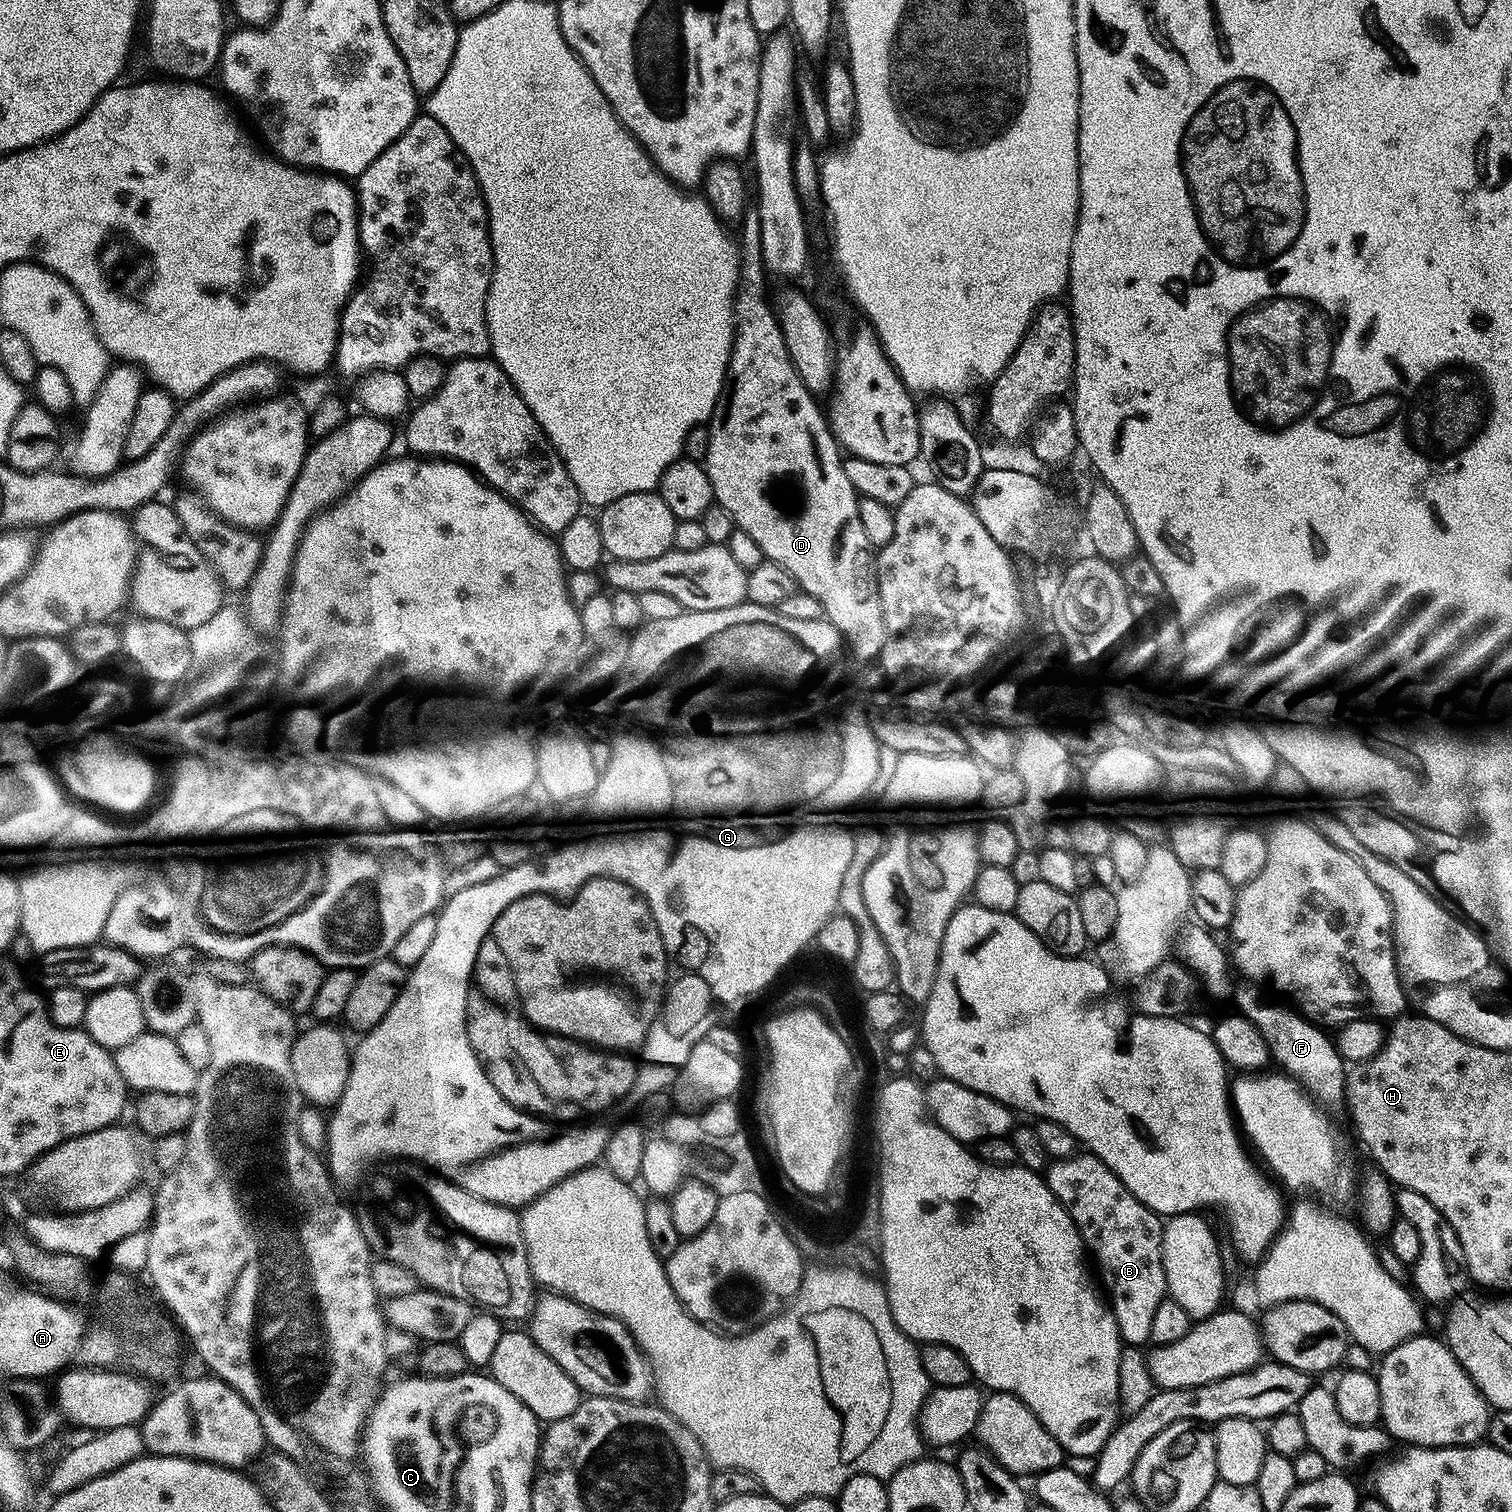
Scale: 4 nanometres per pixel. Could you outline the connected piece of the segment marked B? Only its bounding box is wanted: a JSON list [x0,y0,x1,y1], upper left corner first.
[1046,1154,1168,1346]

